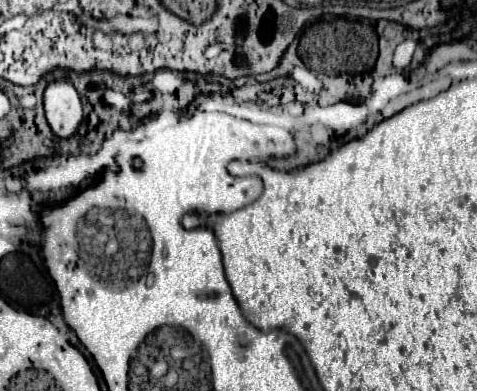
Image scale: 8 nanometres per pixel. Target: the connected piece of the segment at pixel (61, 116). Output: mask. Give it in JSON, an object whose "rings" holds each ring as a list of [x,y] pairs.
{"rings":[[[51,82],[45,88],[45,114],[47,122],[57,138],[73,138],[83,122],[81,100],[75,88],[65,82]]]}

